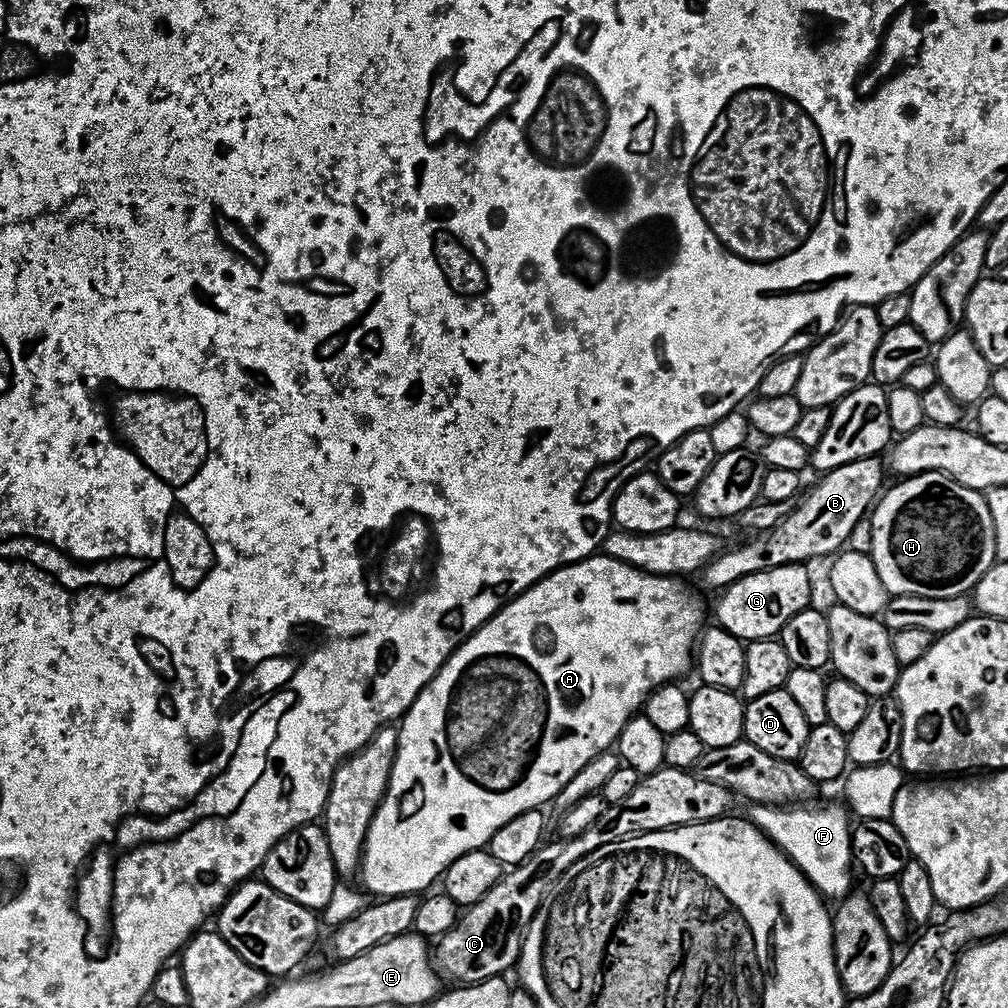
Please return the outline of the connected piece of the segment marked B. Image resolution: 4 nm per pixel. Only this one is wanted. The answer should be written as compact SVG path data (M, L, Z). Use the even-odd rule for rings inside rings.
M879 455L864 456L861 460L846 462L846 466L838 466L823 473L819 477L820 481L808 493L803 493L804 501L800 500L774 527L763 535L753 535L742 546L730 551L727 549L712 558L701 569L701 582L708 588L722 590L750 573L776 568L778 565L803 563L810 557L839 553L847 545L844 543L851 538L864 511L874 504L885 487L884 468L880 465L880 459Z

